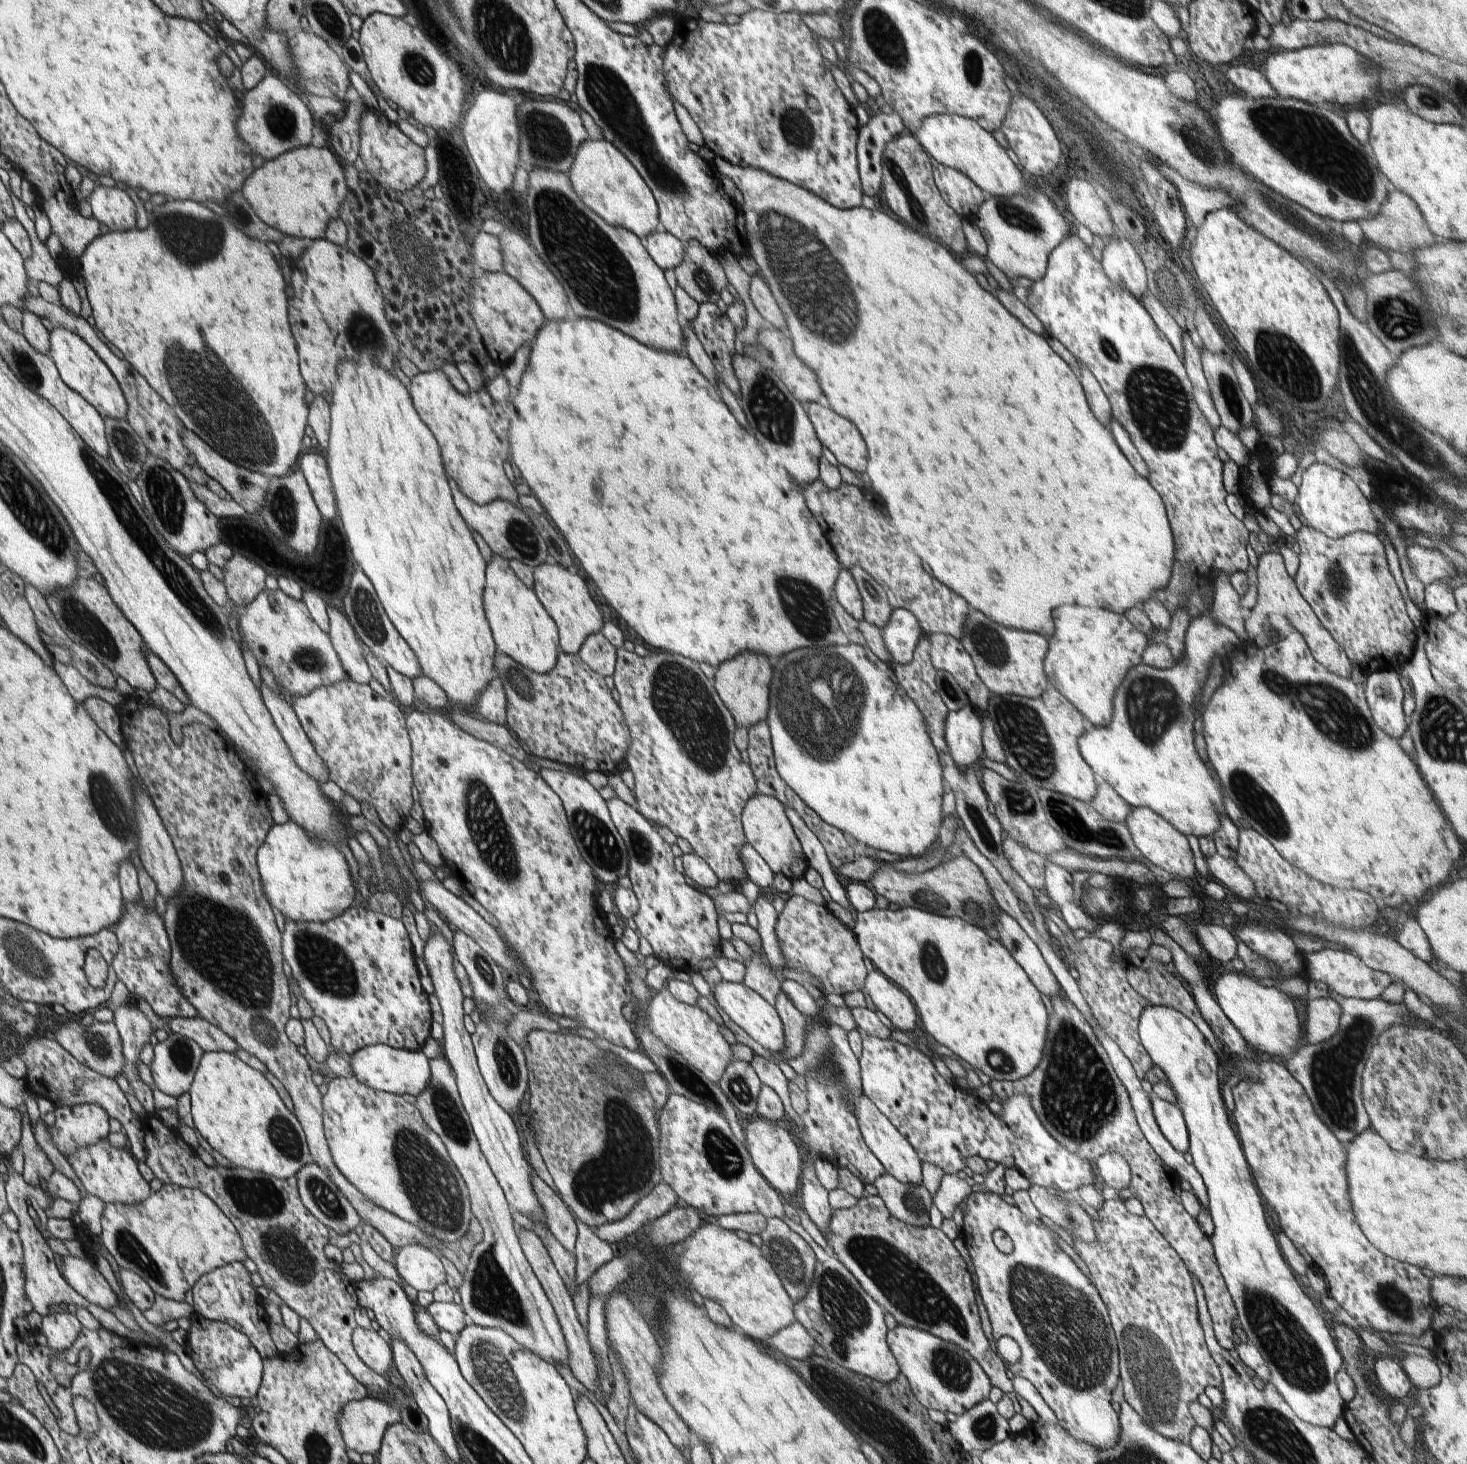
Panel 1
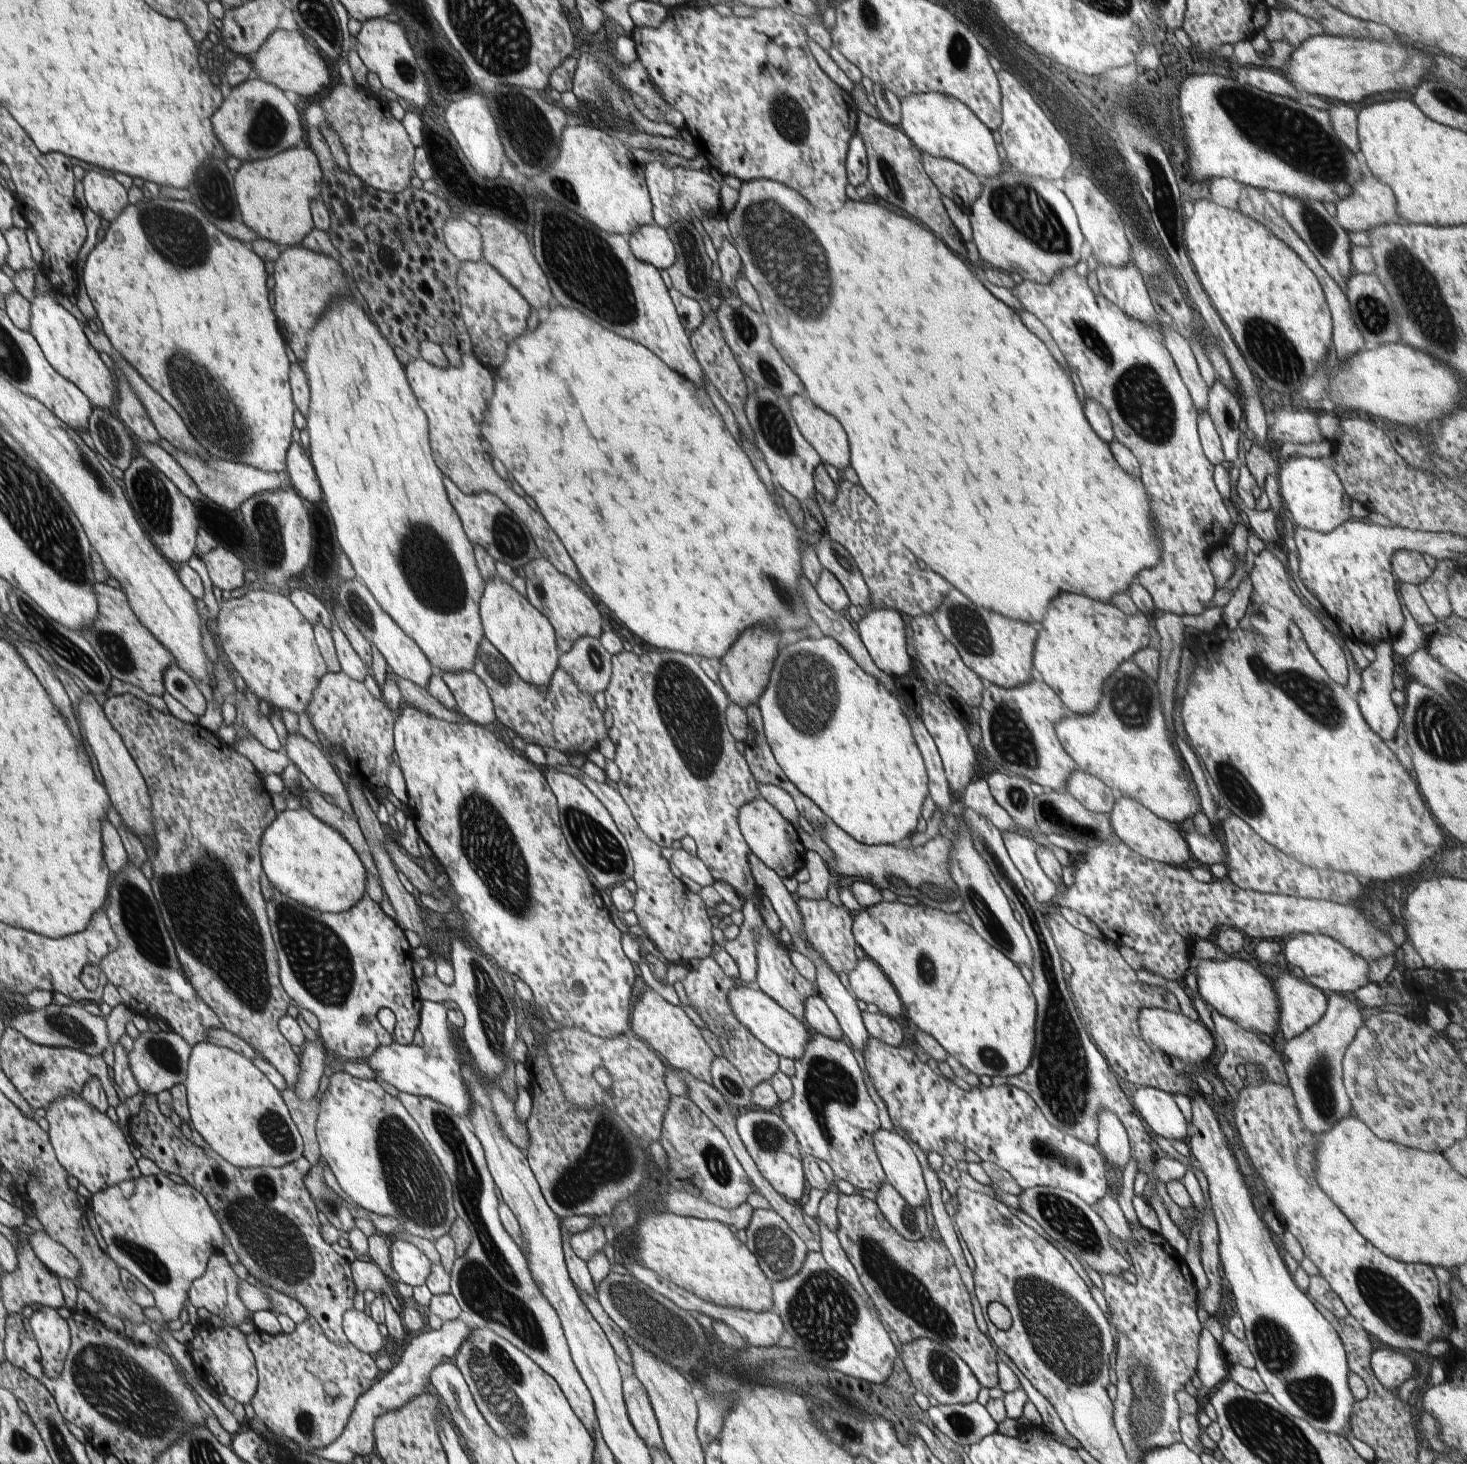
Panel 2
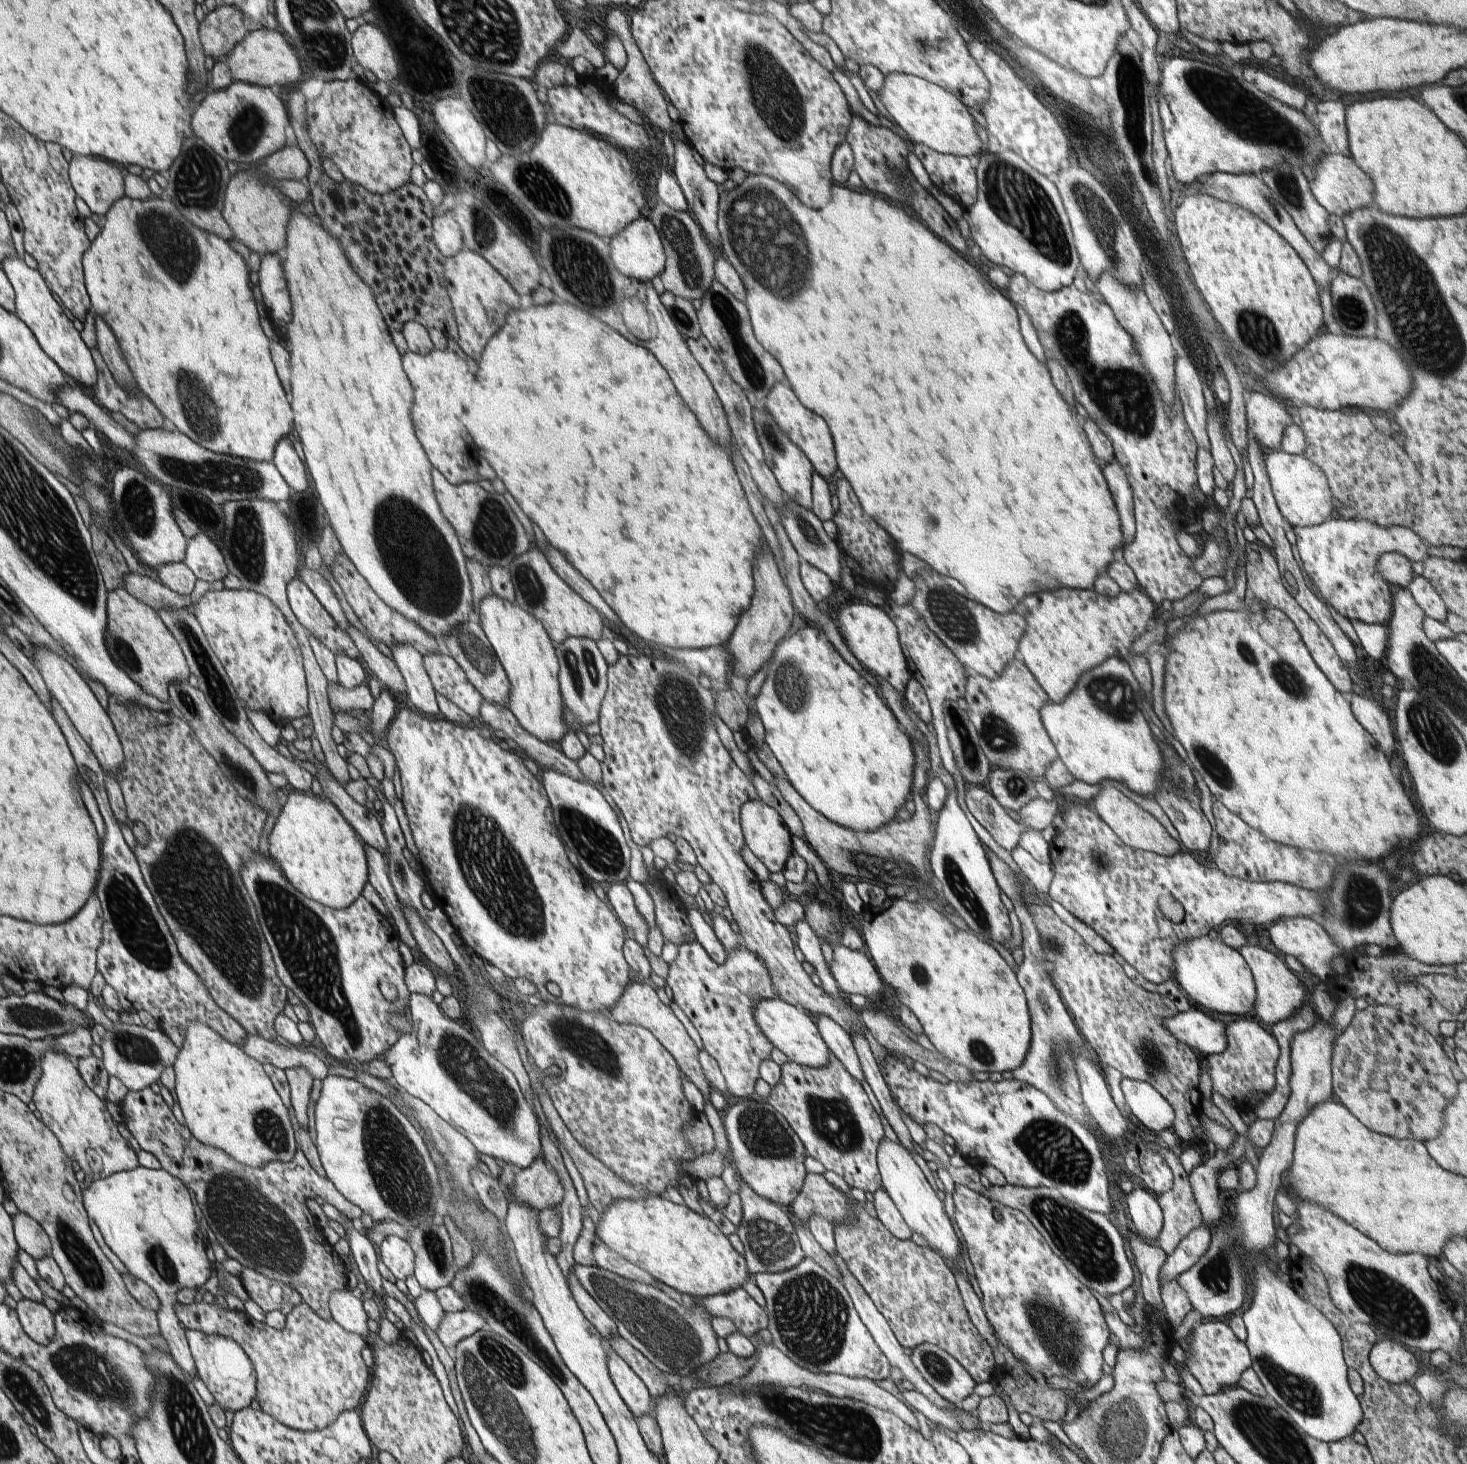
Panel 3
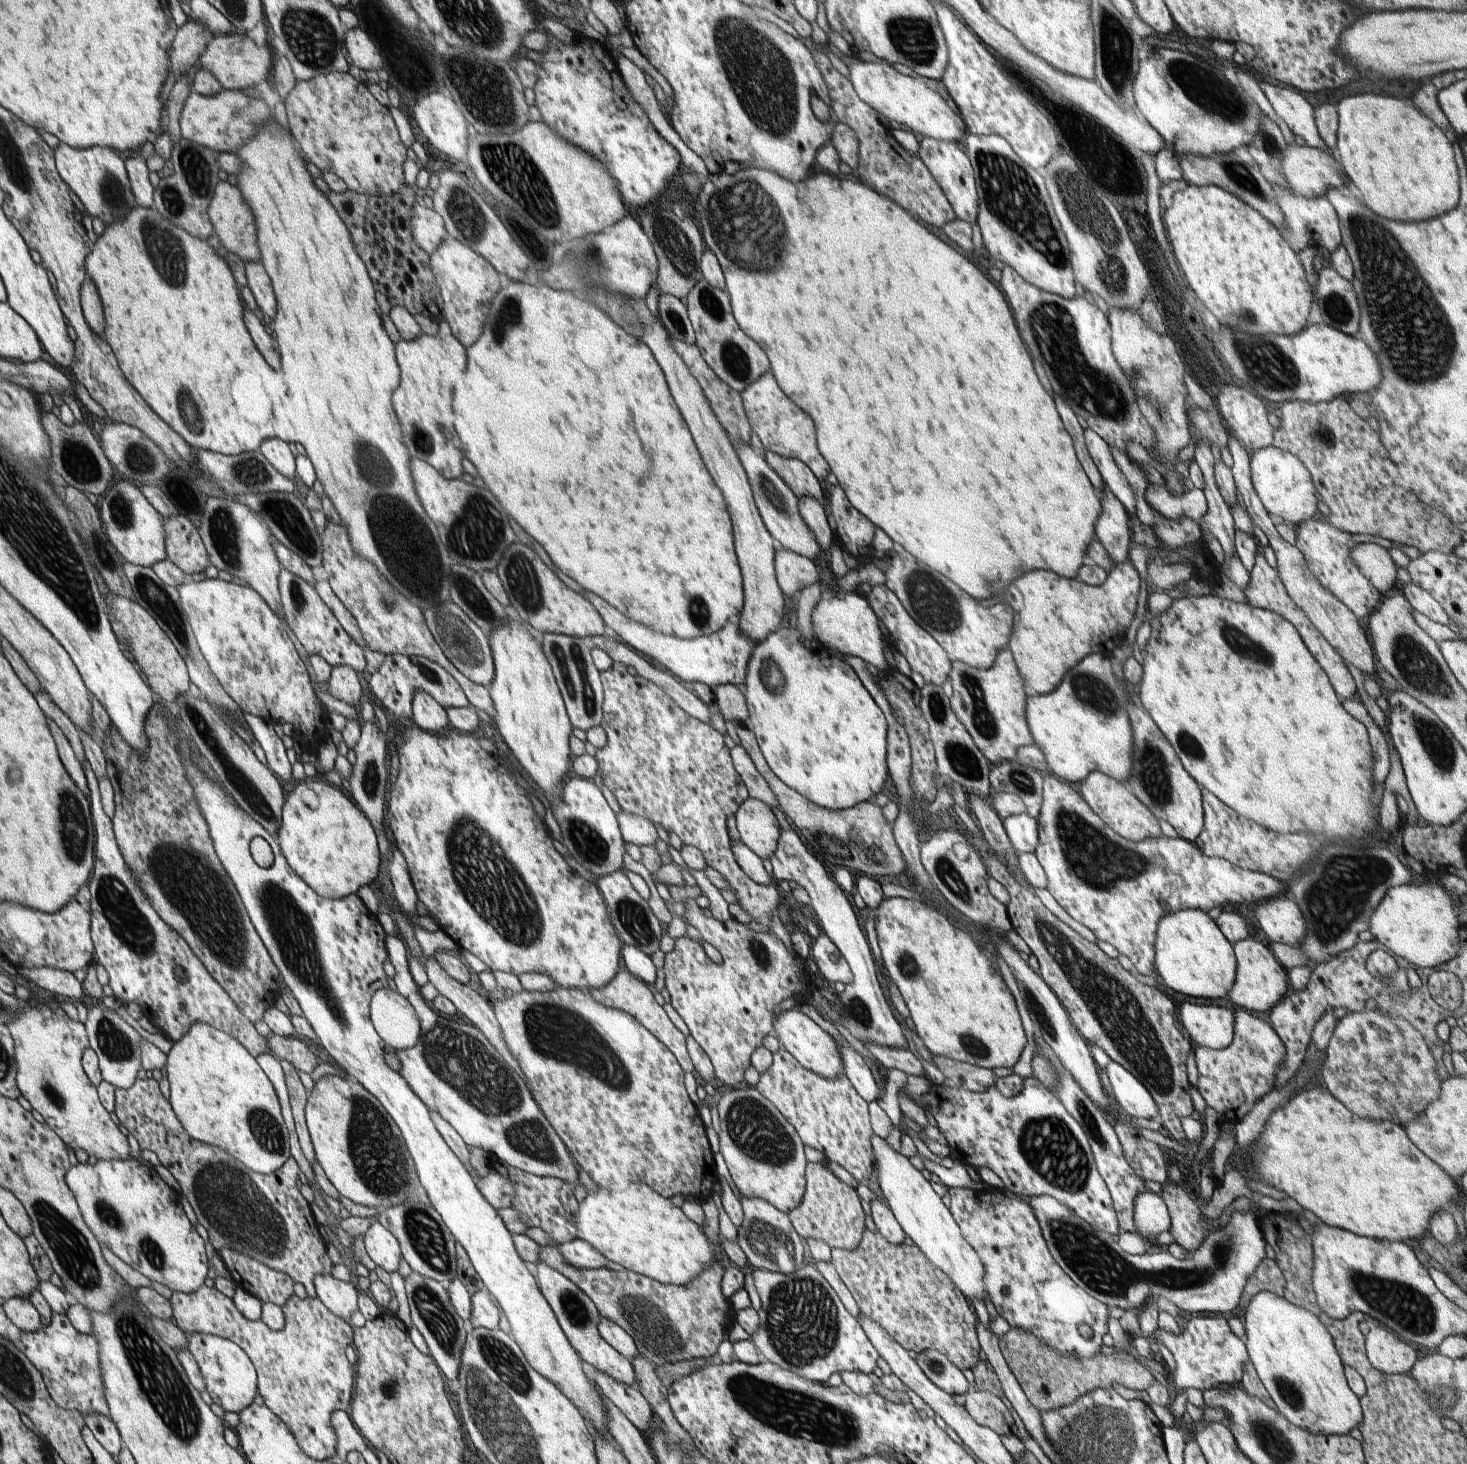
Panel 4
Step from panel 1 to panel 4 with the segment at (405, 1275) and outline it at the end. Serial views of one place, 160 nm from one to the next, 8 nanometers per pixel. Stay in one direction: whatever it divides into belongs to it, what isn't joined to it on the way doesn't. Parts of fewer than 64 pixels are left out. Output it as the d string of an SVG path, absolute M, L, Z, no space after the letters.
M376 1220L362 1239L365 1242L366 1252L376 1266L384 1268L389 1273L398 1270L398 1264L402 1260L400 1244L382 1223Z

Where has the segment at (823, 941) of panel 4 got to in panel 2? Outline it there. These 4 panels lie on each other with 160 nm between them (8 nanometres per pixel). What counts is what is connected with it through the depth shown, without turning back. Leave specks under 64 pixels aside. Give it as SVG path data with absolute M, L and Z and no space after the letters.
M869 957L858 960L856 968L846 975L850 989L859 1003L862 1005L872 1003L881 1013L892 1019L902 1014L904 1008L894 986L890 984L890 980L886 978L878 964Z

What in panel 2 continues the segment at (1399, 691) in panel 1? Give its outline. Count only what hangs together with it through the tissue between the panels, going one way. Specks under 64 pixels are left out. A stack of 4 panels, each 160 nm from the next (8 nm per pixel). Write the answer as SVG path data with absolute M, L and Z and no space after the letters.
M1380 640L1372 644L1376 655L1374 662L1370 662L1367 668L1362 670L1362 687L1358 692L1358 706L1360 712L1369 728L1372 728L1384 742L1395 739L1396 730L1400 726L1398 707L1392 701L1392 691L1395 690L1392 682L1394 671L1399 669L1397 661L1394 660L1393 646L1390 640Z

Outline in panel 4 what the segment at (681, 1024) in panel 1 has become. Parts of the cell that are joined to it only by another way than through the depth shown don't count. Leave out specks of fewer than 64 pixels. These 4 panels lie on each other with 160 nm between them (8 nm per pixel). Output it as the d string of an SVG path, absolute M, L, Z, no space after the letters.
M622 969L605 987L591 989L589 994L594 1000L601 1002L603 1005L630 1013L633 1017L637 1017L658 1040L662 1041L662 1044L666 1045L666 1048L673 1051L674 1056L677 1057L686 1072L694 1072L696 1070L693 1059L689 1055L687 1036L684 1036L672 1024L672 1020L668 1018L668 1014L664 1012L664 1008L654 1000L654 994L648 988L648 983L646 981L642 982L641 977L634 976L627 969Z

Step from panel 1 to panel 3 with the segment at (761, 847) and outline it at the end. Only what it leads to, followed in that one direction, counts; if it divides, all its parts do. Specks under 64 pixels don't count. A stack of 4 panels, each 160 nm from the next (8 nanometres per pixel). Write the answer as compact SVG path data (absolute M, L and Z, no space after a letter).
M758 798L742 805L740 820L745 844L754 853L754 856L770 872L782 872L786 861L794 854L794 850L792 848L792 834L784 824L780 814Z

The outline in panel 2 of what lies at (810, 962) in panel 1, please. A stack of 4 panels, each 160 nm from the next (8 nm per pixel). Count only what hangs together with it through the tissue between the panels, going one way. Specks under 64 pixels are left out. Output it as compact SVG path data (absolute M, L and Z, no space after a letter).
M797 898L796 904L800 908L802 920L804 920L804 938L810 948L814 948L820 958L828 964L828 967L836 976L838 974L850 974L856 968L856 942L853 934L853 920L850 912L843 906L836 906L825 900L813 900L808 898Z

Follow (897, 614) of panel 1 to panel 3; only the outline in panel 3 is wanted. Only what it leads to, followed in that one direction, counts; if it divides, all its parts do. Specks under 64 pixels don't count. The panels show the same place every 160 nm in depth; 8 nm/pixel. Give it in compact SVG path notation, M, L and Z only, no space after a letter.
M865 601L846 606L840 610L834 622L853 655L871 671L883 676L900 694L905 694L908 681L913 677L908 668L894 621L882 608Z

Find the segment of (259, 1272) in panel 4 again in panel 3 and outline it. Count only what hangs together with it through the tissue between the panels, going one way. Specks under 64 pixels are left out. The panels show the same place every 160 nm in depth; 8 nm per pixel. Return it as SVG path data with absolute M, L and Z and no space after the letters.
M244 1268L240 1276L246 1292L265 1313L282 1311L286 1316L303 1302L301 1294L290 1285L272 1281L254 1269Z

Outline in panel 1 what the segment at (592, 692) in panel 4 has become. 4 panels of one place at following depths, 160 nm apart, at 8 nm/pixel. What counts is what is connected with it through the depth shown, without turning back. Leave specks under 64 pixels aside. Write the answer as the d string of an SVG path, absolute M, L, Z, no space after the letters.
M596 632L591 635L577 655L589 668L598 672L598 675L604 677L614 675L617 649L604 638L604 634Z

